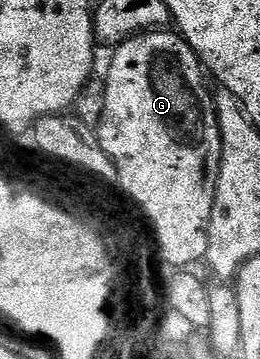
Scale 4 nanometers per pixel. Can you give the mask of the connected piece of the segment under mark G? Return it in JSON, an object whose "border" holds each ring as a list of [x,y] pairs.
{"border":[[[151,29],[145,33],[138,33],[130,37],[124,44],[113,50],[114,58],[106,69],[104,76],[104,107],[102,108],[102,119],[96,126],[96,136],[100,147],[112,159],[116,171],[122,172],[122,181],[134,197],[138,197],[145,205],[150,216],[154,217],[157,224],[159,236],[162,237],[161,245],[156,248],[170,267],[194,267],[197,261],[201,262],[208,251],[208,235],[206,228],[212,215],[212,203],[214,202],[214,185],[218,181],[218,168],[222,158],[222,144],[220,143],[220,131],[218,130],[218,116],[214,113],[214,102],[211,90],[206,90],[207,78],[204,76],[204,66],[194,53],[194,48],[186,42],[181,35],[166,29]]]}

